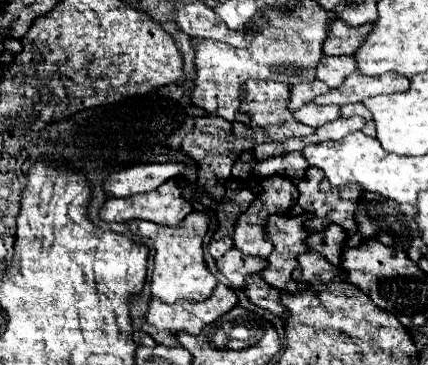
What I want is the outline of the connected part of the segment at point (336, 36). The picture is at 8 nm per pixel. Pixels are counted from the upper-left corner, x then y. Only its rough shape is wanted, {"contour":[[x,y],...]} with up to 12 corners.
{"contour":[[332,21],[324,55],[352,55],[372,23],[350,27]]}

